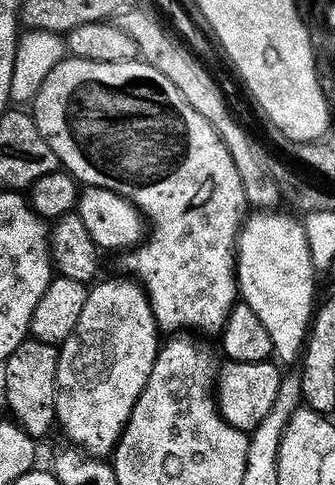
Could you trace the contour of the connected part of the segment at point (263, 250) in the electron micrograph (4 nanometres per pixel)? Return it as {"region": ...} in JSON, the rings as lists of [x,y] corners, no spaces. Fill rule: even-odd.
{"region":[[[272,208],[245,217],[236,240],[236,284],[243,305],[258,312],[258,318],[270,334],[273,355],[281,363],[295,363],[314,317],[312,301],[316,298],[318,271],[312,264],[303,221],[291,213],[280,212]]]}

